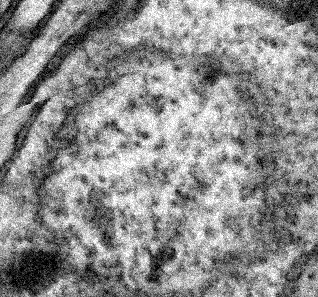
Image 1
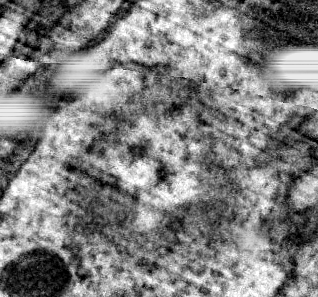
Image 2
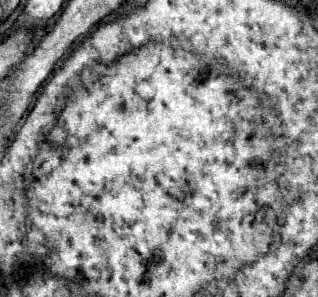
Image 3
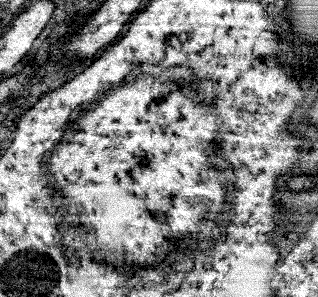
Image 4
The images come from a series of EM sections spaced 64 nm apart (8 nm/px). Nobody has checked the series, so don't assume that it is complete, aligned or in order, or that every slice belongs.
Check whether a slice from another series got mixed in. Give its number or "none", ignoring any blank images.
none

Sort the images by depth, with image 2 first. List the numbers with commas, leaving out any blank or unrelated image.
2, 4, 1, 3

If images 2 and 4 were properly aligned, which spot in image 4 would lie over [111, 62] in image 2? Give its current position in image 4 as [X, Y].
[125, 66]

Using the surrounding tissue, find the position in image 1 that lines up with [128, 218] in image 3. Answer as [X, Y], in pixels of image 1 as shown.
[138, 215]

